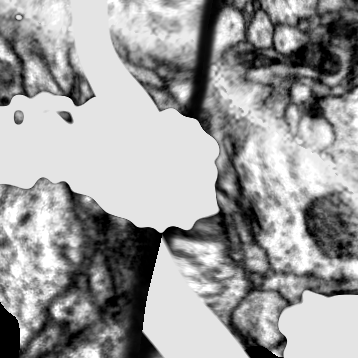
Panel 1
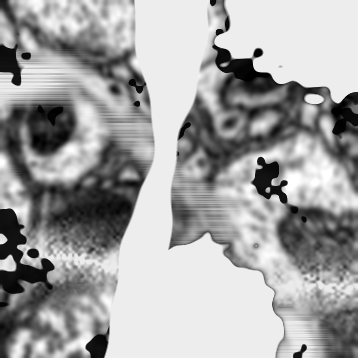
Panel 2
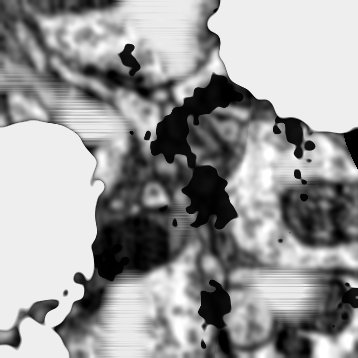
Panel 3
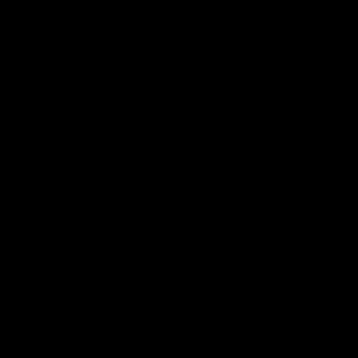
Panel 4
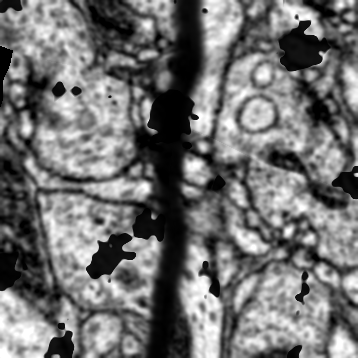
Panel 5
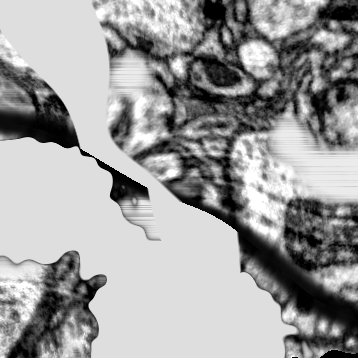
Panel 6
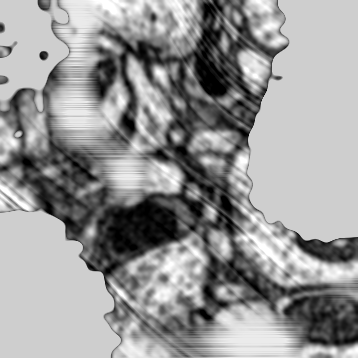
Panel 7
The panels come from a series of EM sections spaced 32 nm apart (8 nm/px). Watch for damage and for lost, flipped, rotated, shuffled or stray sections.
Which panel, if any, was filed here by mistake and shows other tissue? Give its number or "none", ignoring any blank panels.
5

